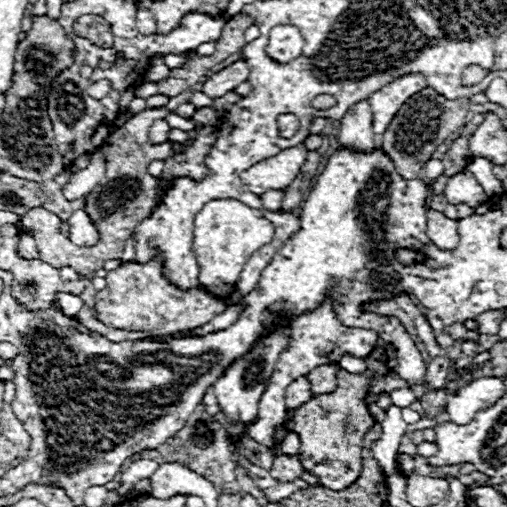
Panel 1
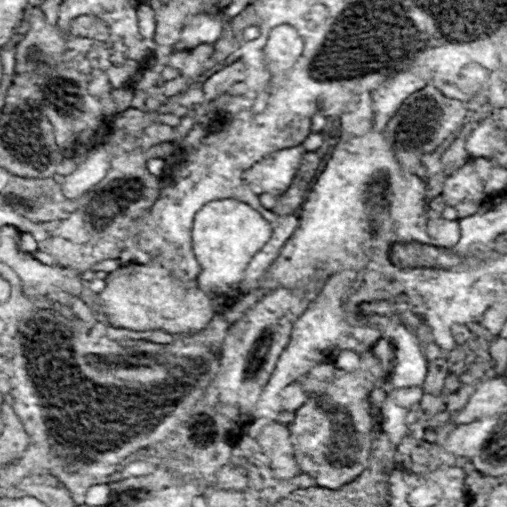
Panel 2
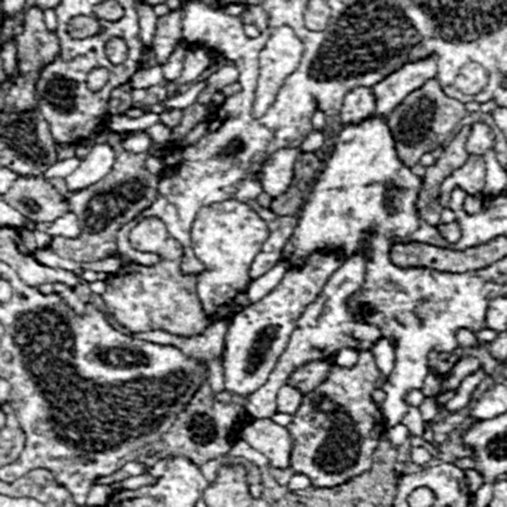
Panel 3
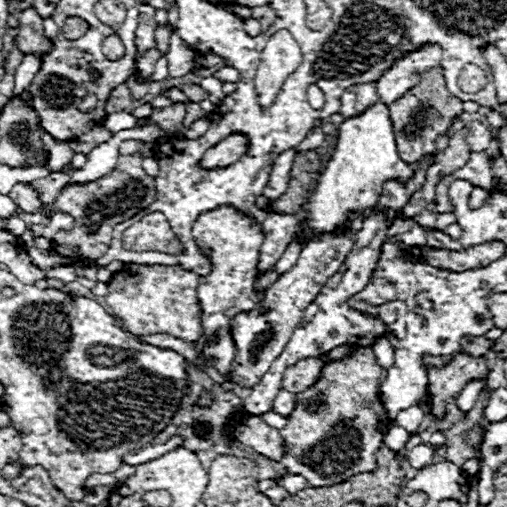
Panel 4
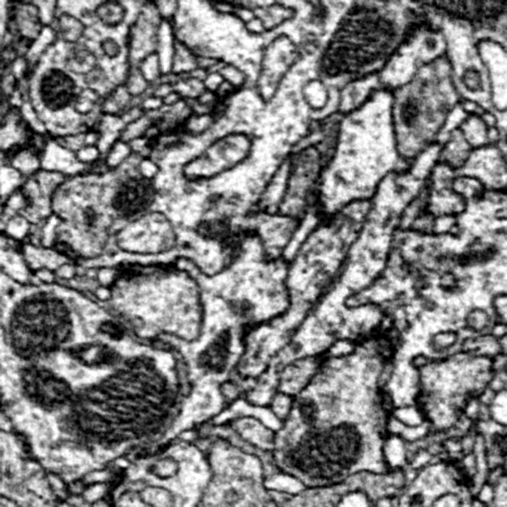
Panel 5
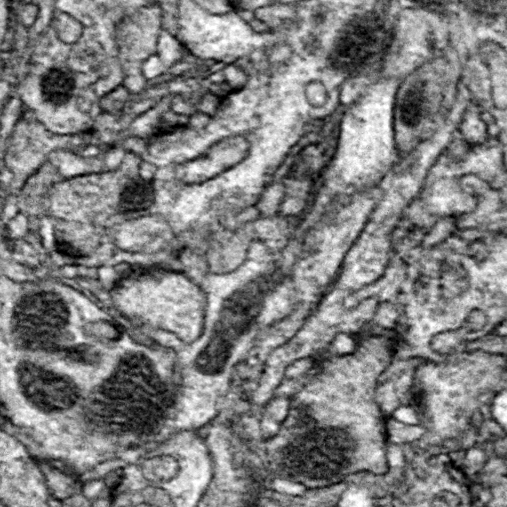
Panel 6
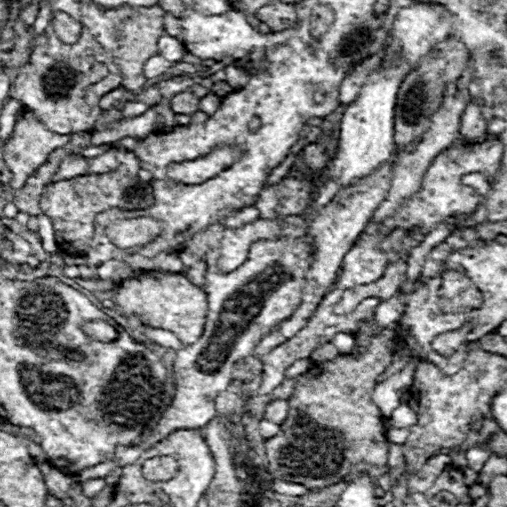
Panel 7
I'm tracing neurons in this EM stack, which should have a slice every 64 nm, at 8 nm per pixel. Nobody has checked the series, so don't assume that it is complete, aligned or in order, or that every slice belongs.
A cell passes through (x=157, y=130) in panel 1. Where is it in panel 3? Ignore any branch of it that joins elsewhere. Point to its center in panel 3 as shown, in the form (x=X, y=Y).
(x=141, y=142)

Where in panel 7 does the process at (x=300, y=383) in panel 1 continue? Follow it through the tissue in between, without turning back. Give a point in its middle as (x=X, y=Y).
(x=277, y=411)

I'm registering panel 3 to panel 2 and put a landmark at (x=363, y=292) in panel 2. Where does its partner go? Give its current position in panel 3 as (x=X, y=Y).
(x=363, y=292)

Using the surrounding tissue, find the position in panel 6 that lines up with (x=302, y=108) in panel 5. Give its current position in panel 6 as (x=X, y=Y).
(x=302, y=108)

